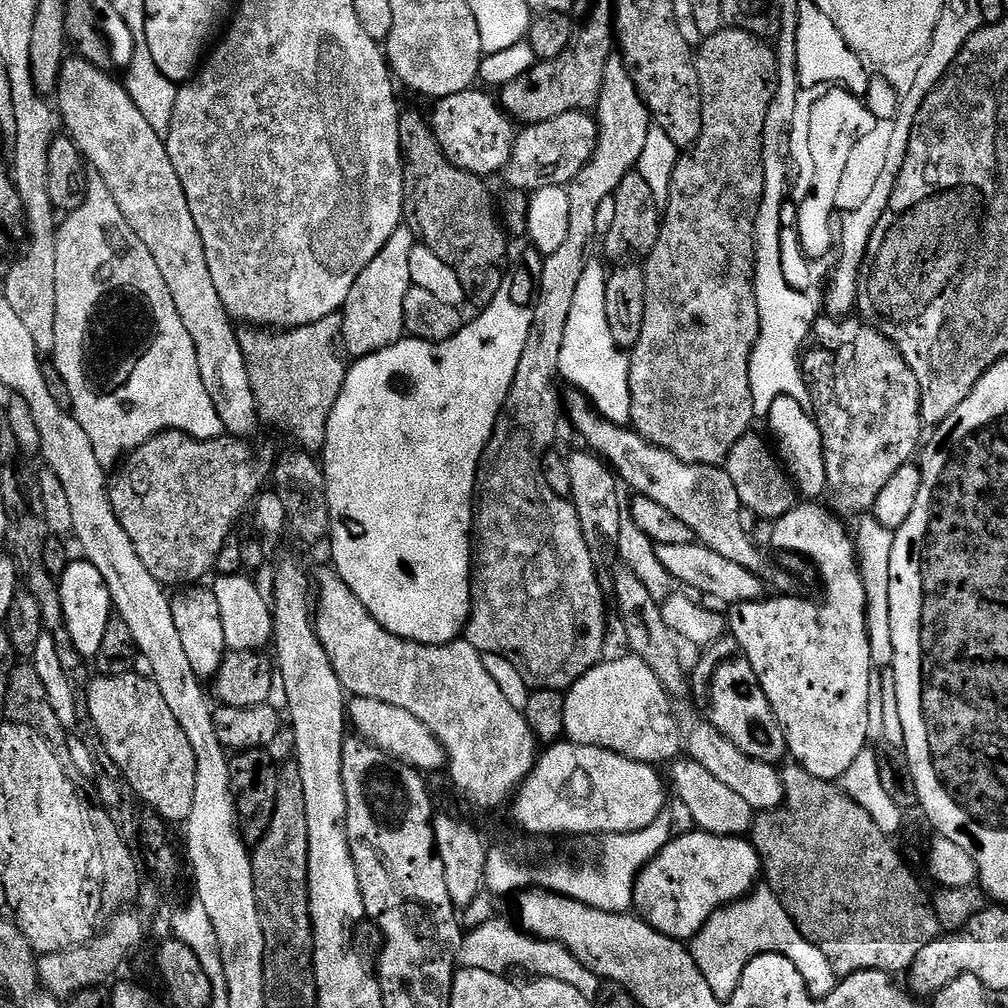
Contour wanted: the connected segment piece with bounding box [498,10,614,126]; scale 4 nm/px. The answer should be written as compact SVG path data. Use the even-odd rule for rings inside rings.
M574 10L578 17L571 46L556 60L542 60L526 74L506 82L498 92L498 103L513 121L520 126L541 124L571 112L588 112L595 109L602 94L606 62L614 55L614 46L598 42L600 24L592 20L592 12Z

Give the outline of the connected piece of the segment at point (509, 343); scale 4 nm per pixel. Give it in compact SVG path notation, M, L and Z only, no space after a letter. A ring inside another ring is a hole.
M527 250L520 257L511 261L510 267L505 271L504 281L498 290L498 294L494 294L494 298L488 304L483 305L481 314L477 320L469 319L464 327L460 329L458 334L454 334L454 338L443 340L441 344L431 344L429 340L417 340L415 338L405 338L396 344L386 346L382 350L378 350L369 356L361 356L349 367L348 377L342 386L342 394L338 394L338 402L334 402L334 410L328 419L328 429L326 430L326 442L324 443L324 451L322 453L322 467L325 476L325 492L328 495L329 502L329 522L331 524L330 541L332 540L332 560L334 563L334 571L342 578L342 582L346 582L346 586L350 586L350 590L354 590L354 598L358 598L358 602L362 602L362 606L366 606L369 614L376 619L379 624L386 630L390 630L390 634L394 634L403 640L413 640L419 644L449 644L451 640L461 639L462 633L468 626L468 615L472 609L472 549L474 547L474 537L472 535L472 522L474 519L474 497L476 495L476 471L480 465L482 454L486 450L486 446L490 442L490 438L494 434L494 426L500 417L502 406L506 402L506 398L510 394L510 386L514 382L514 374L518 374L518 362L522 359L522 350L526 346L526 338L530 338L530 326L534 322L534 310L536 309L536 297L540 286L540 269L542 267L542 257L535 250Z

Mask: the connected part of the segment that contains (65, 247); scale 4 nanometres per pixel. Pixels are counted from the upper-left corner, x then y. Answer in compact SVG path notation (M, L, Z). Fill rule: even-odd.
M89 175L86 202L63 217L56 233L56 350L54 367L70 386L72 415L86 430L94 454L112 456L104 460L106 470L117 467L133 450L159 432L184 432L199 440L225 435L222 418L206 394L206 385L198 370L194 342L170 298L162 273L154 263L154 254L135 236L126 235L128 223L114 202L114 194L101 176Z

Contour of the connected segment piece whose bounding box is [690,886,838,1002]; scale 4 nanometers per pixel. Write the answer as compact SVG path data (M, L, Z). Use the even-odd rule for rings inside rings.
M766 886L753 888L744 899L737 900L736 903L729 904L715 912L705 924L704 929L698 935L692 937L690 951L698 970L702 970L702 978L706 978L710 990L714 990L717 1000L721 1002L727 1002L732 997L734 989L740 984L740 979L746 970L746 966L755 956L760 956L762 953L778 953L790 958L790 962L794 962L794 966L798 966L798 974L802 974L802 978L808 987L808 992L815 1000L825 1000L835 990L838 983L834 966L830 966L830 962L826 962L822 950L815 948L801 934L780 900Z

